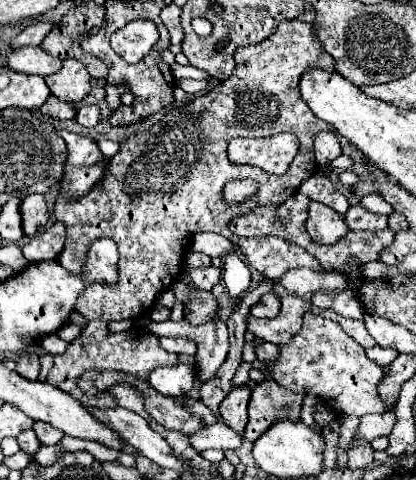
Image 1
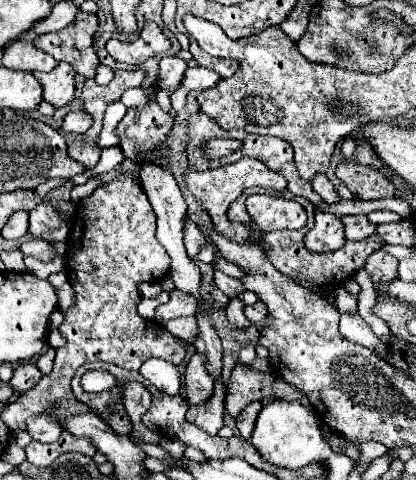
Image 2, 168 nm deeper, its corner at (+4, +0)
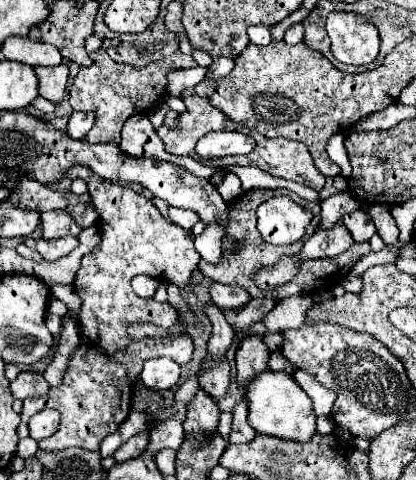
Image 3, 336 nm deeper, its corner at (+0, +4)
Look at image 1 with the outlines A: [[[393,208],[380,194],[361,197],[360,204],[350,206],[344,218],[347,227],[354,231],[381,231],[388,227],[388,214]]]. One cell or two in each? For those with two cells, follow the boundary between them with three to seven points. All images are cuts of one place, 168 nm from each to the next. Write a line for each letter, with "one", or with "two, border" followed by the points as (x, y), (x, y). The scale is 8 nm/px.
A: two, border (360, 203), (374, 213), (387, 215)

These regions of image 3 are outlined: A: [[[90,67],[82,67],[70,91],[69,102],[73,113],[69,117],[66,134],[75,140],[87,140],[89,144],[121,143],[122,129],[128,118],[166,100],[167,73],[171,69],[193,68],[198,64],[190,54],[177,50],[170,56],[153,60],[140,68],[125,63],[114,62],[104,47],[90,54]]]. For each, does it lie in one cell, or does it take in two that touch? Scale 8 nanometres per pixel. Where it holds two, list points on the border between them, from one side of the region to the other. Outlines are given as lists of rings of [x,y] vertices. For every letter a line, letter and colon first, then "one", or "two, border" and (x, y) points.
A: two, border (74, 111), (89, 110), (96, 114), (96, 120), (84, 139)

